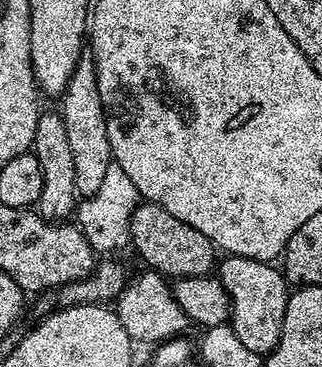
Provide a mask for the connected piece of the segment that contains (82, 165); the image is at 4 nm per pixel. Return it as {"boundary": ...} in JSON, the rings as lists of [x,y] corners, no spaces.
{"boundary":[[[84,54],[76,62],[72,70],[72,78],[68,78],[68,86],[60,97],[60,103],[62,103],[60,111],[64,130],[68,133],[72,163],[76,170],[76,190],[79,197],[87,198],[96,194],[103,185],[104,178],[107,177],[108,166],[112,161],[106,111],[100,102],[100,90],[96,86],[96,66],[93,56]]]}

